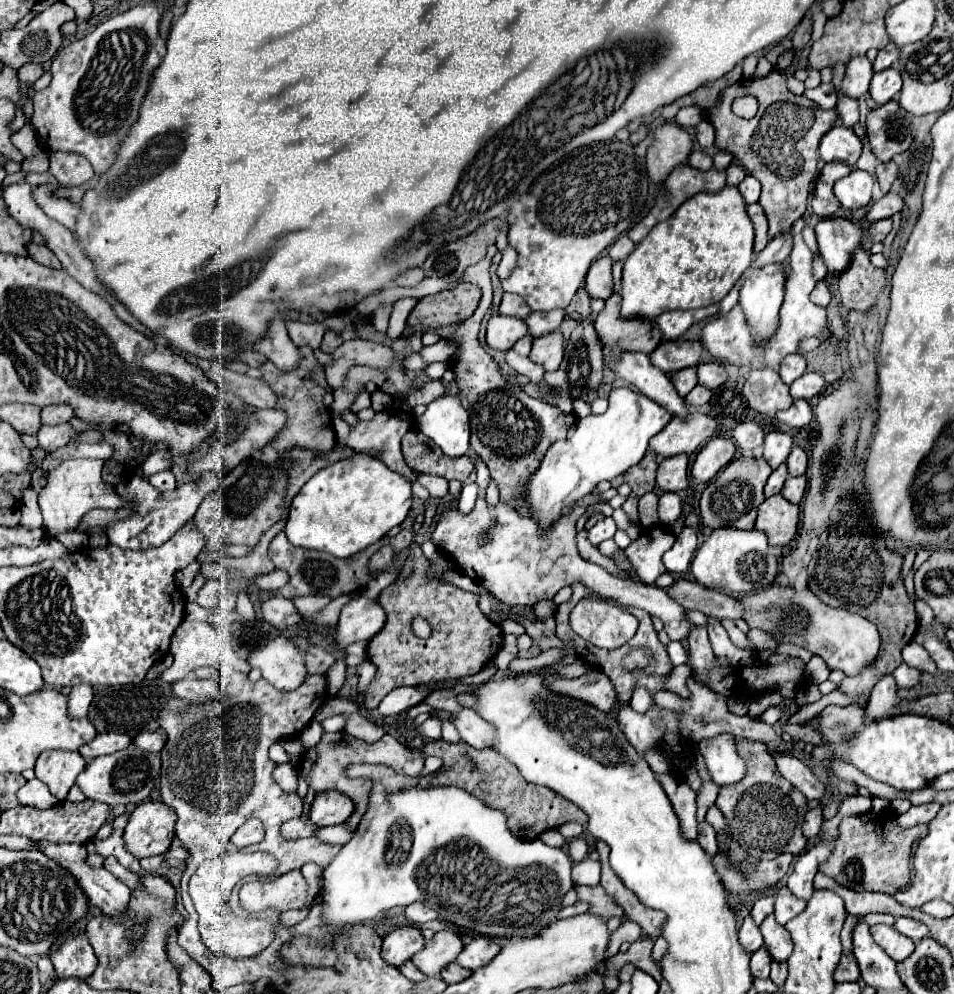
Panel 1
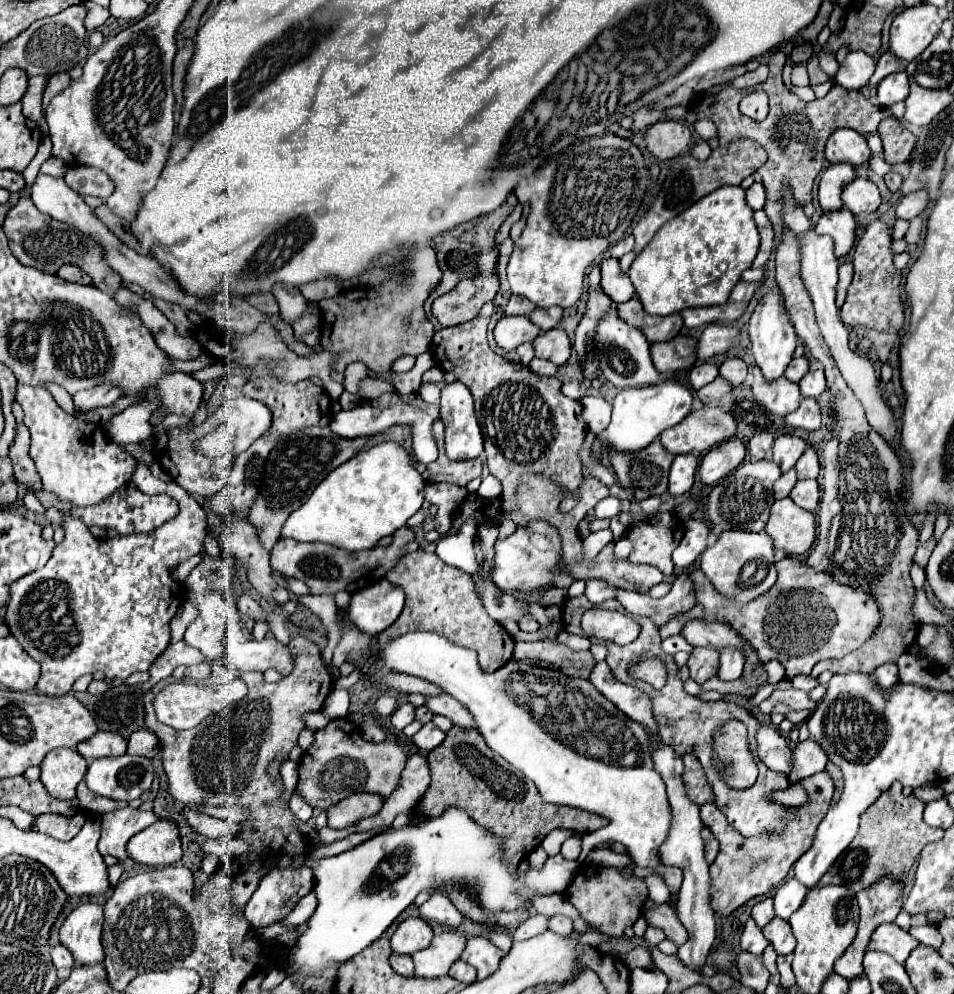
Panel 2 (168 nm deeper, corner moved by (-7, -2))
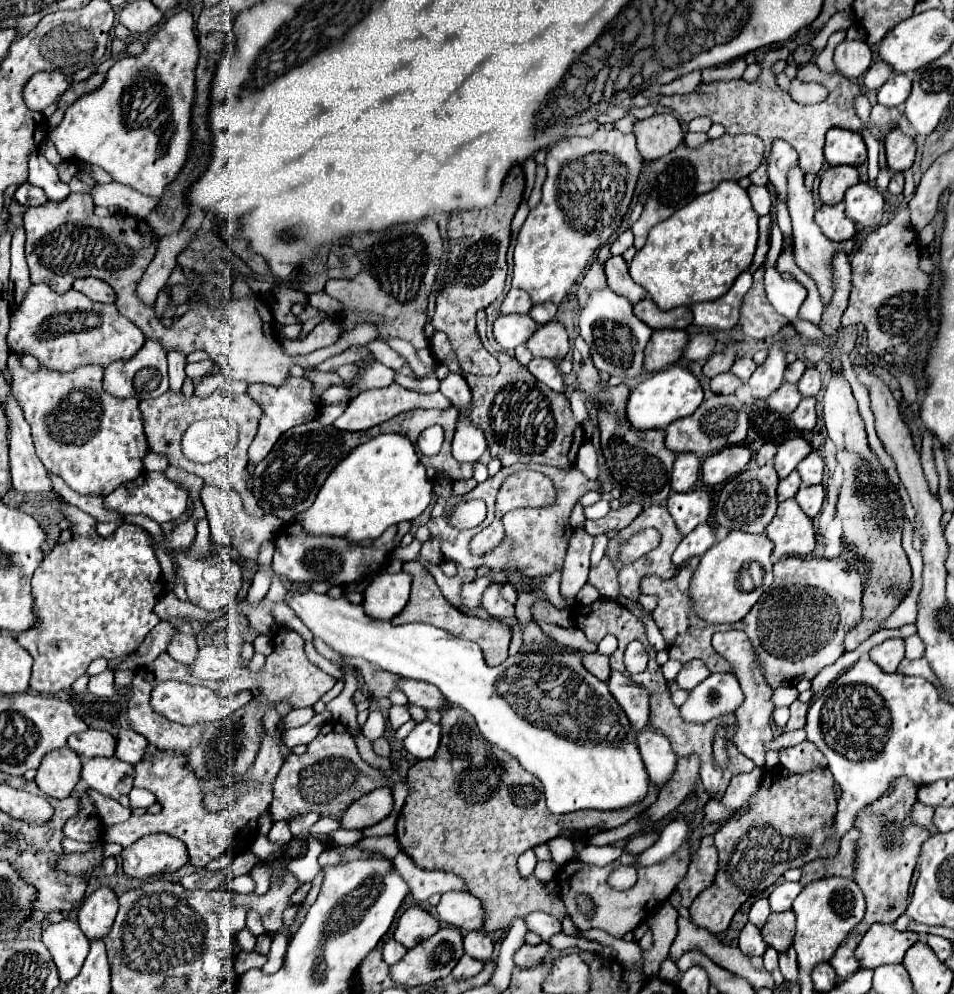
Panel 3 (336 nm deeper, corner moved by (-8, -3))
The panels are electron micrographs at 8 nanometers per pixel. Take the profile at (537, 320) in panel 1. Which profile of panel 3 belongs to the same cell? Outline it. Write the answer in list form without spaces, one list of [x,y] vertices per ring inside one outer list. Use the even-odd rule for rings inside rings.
[[[555,303],[535,305],[535,307],[529,311],[529,315],[531,315],[531,317],[533,317],[533,319],[539,323],[539,325],[545,325],[545,323],[553,321],[555,313],[557,313],[557,305],[555,305]]]

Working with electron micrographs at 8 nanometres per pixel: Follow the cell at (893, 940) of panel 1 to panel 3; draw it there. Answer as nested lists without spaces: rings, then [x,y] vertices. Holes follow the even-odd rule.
[[[873,923],[867,935],[857,947],[857,959],[861,967],[875,969],[887,963],[901,963],[905,951],[919,941],[919,935],[913,931],[897,931],[893,925]]]

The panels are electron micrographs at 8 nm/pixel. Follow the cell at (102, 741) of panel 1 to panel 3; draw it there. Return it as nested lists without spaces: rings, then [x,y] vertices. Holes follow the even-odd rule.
[[[89,729],[79,735],[71,735],[67,745],[81,757],[113,757],[117,741],[107,731]]]

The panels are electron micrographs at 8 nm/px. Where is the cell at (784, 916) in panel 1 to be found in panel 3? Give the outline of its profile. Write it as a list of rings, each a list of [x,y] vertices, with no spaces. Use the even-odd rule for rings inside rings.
[[[783,881],[779,885],[773,887],[771,895],[769,895],[769,905],[773,913],[781,913],[781,911],[789,911],[795,897],[803,891],[801,883],[791,883],[791,881]]]

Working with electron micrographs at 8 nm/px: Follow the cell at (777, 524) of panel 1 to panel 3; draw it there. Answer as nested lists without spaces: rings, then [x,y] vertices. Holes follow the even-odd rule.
[[[795,499],[779,503],[773,521],[767,525],[765,535],[773,541],[773,555],[805,557],[815,549],[813,519],[807,517]]]

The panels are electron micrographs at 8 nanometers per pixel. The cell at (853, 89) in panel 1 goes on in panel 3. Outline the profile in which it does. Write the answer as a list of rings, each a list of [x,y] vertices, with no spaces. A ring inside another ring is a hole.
[[[843,41],[835,49],[835,67],[847,79],[861,77],[871,65],[871,49],[863,41]]]

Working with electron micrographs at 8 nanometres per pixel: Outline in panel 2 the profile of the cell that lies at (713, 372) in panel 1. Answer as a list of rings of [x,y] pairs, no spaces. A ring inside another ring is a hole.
[[[726,358],[720,366],[720,376],[726,378],[732,386],[740,386],[748,374],[748,366],[742,358]]]

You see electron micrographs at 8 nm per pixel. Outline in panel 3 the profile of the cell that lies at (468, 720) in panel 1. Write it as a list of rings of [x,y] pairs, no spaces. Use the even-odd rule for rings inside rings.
[[[401,679],[399,689],[407,695],[409,703],[419,705],[419,707],[423,707],[427,711],[429,709],[443,711],[449,705],[447,699],[441,695],[441,691],[431,683],[419,683],[419,681],[411,681],[411,679]]]

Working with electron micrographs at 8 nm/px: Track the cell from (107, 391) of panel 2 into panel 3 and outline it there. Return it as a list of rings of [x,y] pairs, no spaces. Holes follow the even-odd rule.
[[[147,341],[143,349],[127,363],[111,363],[111,367],[107,367],[103,375],[103,391],[107,391],[111,397],[117,397],[117,399],[159,397],[167,389],[169,389],[167,353],[163,351],[163,347],[159,347],[159,343],[151,343],[151,341]]]

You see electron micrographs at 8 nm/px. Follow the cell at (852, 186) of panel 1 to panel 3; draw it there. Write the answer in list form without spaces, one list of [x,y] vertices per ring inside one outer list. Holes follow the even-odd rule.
[[[857,183],[845,193],[847,217],[863,227],[875,227],[883,215],[883,195],[869,183]]]

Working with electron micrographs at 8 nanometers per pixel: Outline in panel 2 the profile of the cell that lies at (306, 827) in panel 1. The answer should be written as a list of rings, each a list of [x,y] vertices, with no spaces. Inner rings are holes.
[[[350,826],[350,828],[344,828],[344,830],[332,830],[332,828],[322,828],[322,830],[318,830],[318,836],[326,842],[326,844],[330,844],[330,842],[336,842],[336,840],[342,840],[342,838],[346,838],[346,836],[350,836],[350,834],[354,834],[356,832],[356,826]]]

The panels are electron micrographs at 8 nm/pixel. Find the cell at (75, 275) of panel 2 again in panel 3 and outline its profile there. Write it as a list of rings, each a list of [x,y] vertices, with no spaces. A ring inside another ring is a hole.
[[[85,277],[85,279],[75,279],[73,281],[73,289],[81,291],[83,295],[87,295],[93,301],[99,303],[113,303],[115,301],[115,291],[111,287],[107,287],[105,281],[95,279],[95,277]]]

